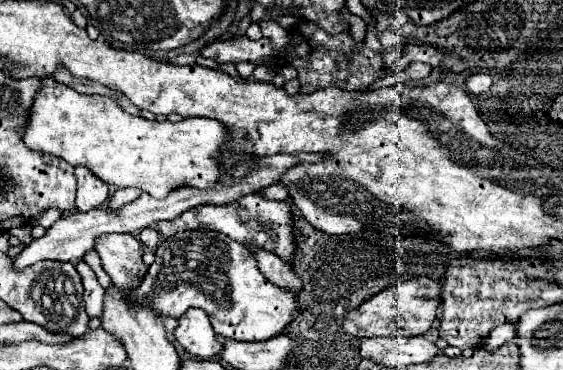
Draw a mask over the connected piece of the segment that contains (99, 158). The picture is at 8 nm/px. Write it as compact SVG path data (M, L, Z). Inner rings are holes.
M55 80L45 82L35 94L23 132L23 142L29 150L59 156L71 166L85 166L105 184L117 188L135 186L153 198L165 198L167 192L181 184L211 188L225 176L215 158L221 156L219 148L227 138L227 128L217 120L145 120L131 116L107 96L79 94Z

